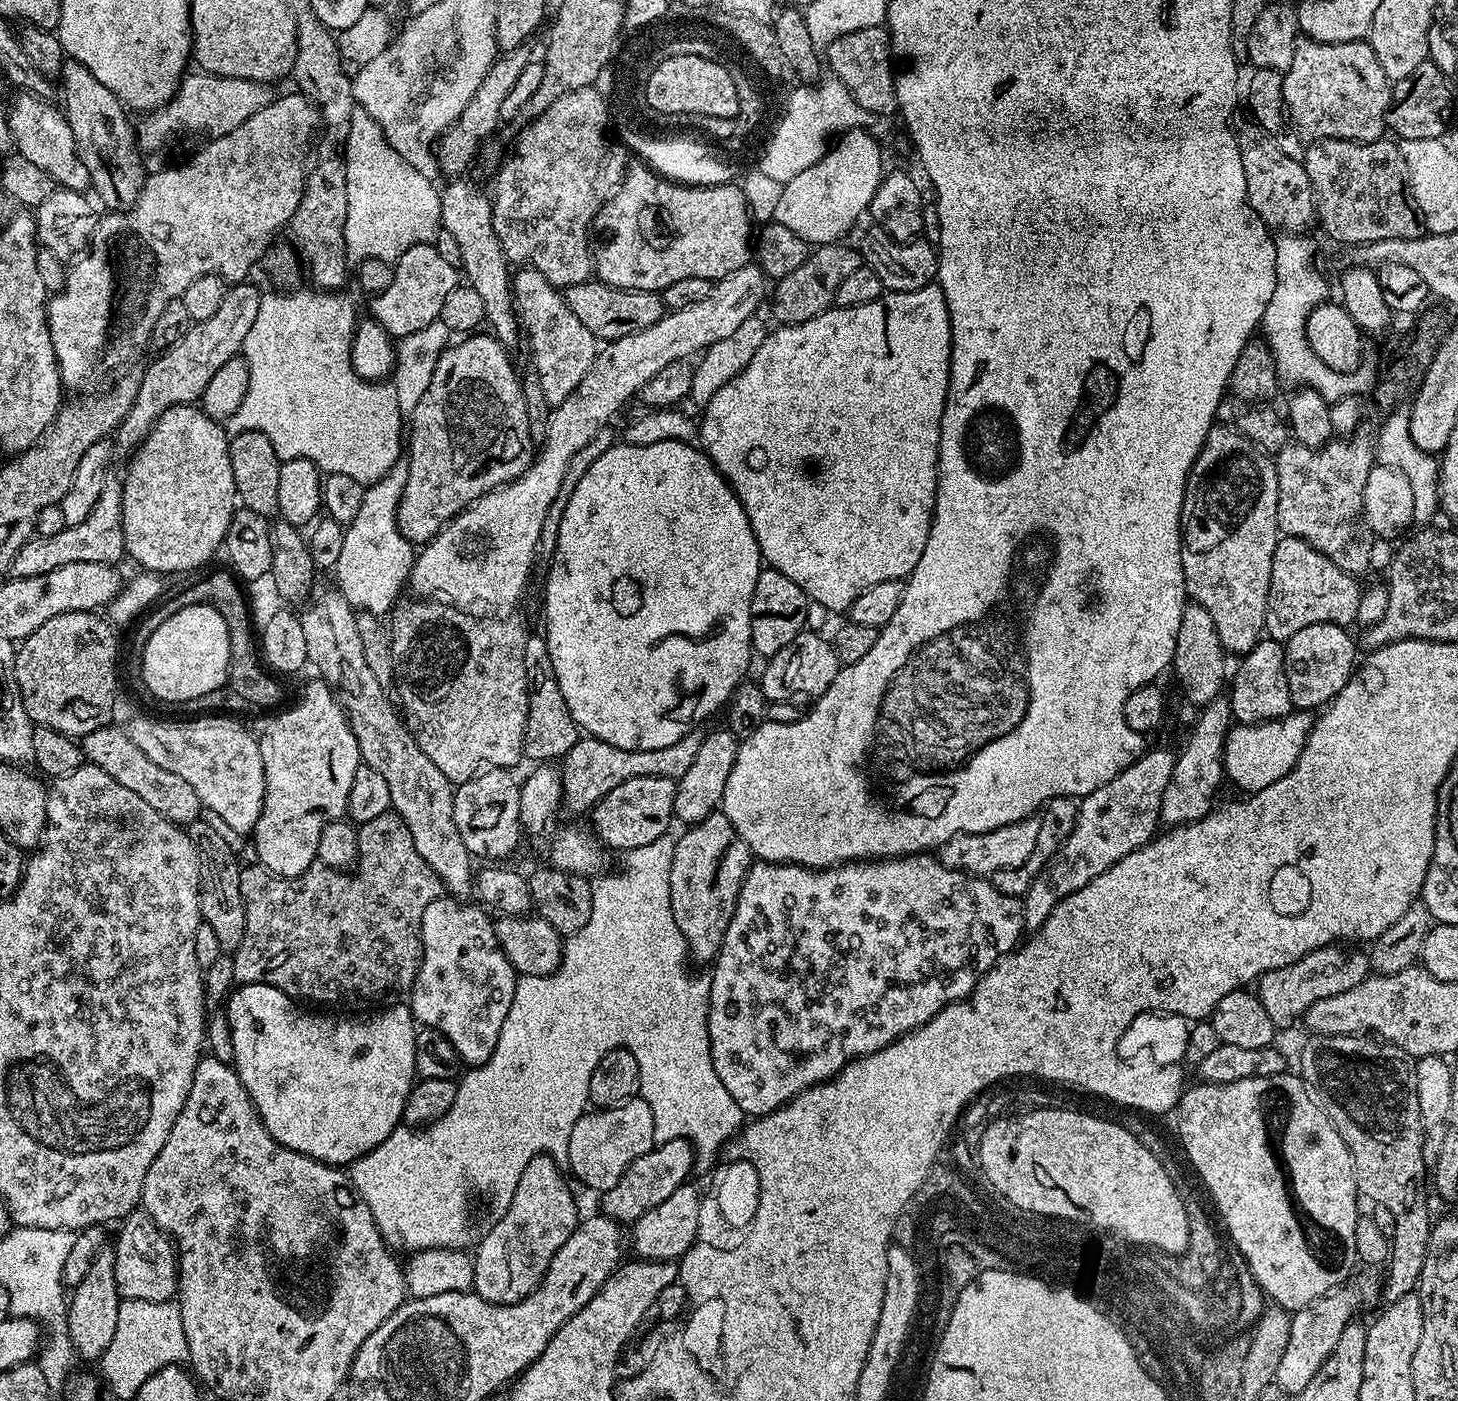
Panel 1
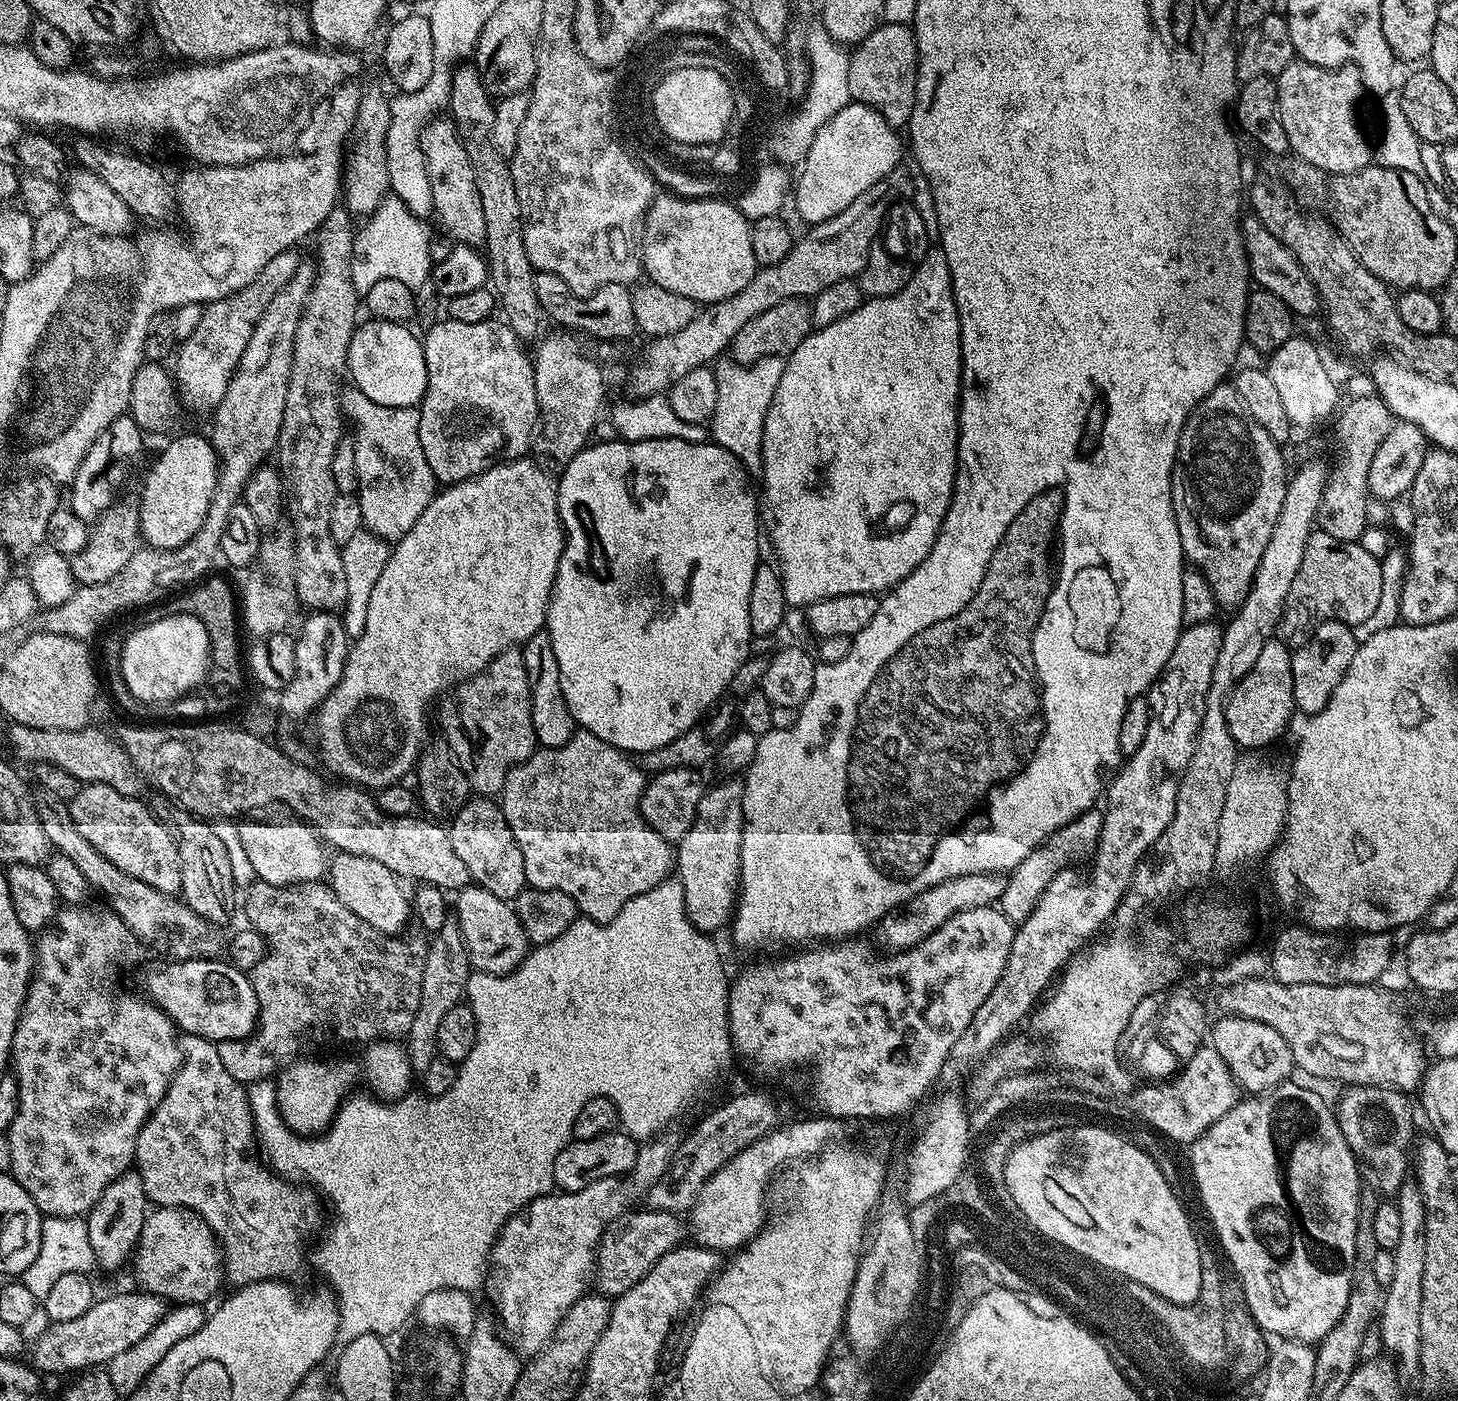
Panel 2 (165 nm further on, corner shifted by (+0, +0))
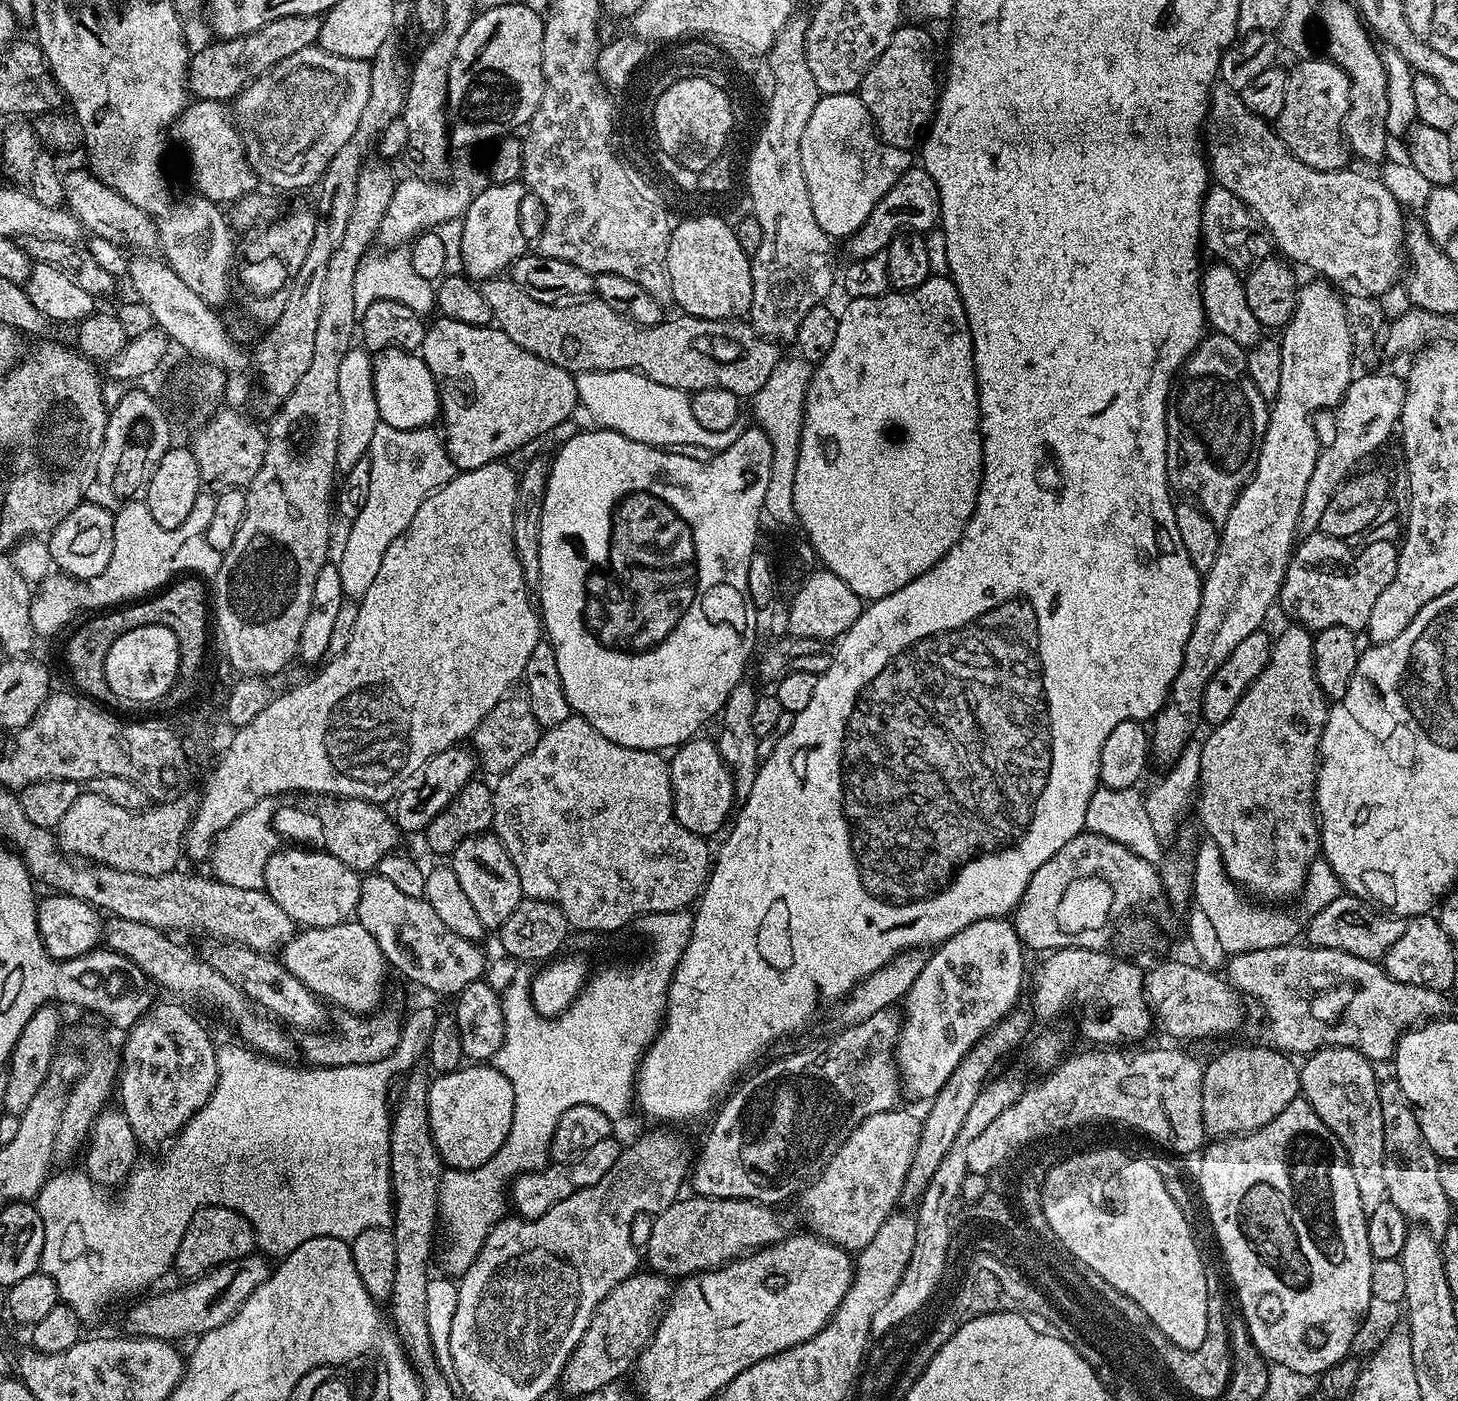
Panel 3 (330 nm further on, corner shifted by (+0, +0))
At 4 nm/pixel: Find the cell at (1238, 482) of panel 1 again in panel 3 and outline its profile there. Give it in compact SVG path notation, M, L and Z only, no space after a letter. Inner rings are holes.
M1219 334L1205 335L1200 345L1190 353L1188 359L1185 360L1183 368L1180 369L1172 386L1171 393L1168 397L1168 413L1166 414L1166 430L1168 431L1168 441L1166 442L1166 470L1168 471L1169 485L1177 493L1185 492L1185 497L1191 498L1195 503L1199 504L1200 509L1210 517L1210 519L1220 522L1225 516L1230 514L1232 504L1238 498L1238 494L1248 485L1249 478L1254 474L1256 463L1258 462L1258 454L1260 453L1260 443L1264 437L1264 431L1268 425L1268 414L1270 411L1269 401L1262 398L1262 394L1258 394L1258 386L1254 386L1254 382L1250 382L1248 377L1248 353L1242 347L1238 346L1238 342L1233 342L1228 336Z

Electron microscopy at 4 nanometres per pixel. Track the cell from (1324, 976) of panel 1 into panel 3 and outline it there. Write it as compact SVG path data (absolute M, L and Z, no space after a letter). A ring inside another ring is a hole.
M1342 894L1334 898L1330 906L1318 910L1318 914L1310 917L1306 924L1306 936L1308 932L1306 940L1314 948L1342 950L1358 958L1380 962L1383 961L1386 950L1390 950L1390 946L1394 946L1394 942L1402 938L1402 930L1406 930L1407 925L1407 919L1391 915L1384 910L1377 910L1371 903L1361 900L1359 896Z

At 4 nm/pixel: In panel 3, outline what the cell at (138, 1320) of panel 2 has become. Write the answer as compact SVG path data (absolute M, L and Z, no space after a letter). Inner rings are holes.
M249 1254L218 1264L209 1272L184 1282L181 1288L172 1288L169 1292L160 1292L157 1296L138 1301L129 1310L123 1331L129 1336L145 1336L169 1342L177 1342L183 1336L202 1337L229 1320L240 1309L242 1302L246 1302L246 1298L250 1298L250 1294L262 1286L262 1282L266 1282L269 1271L269 1261L260 1254Z

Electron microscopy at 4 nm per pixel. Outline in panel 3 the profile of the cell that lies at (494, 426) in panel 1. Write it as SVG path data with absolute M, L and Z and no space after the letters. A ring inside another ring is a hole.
M443 318L437 321L437 324L427 325L422 355L438 390L439 419L442 424L444 420L444 449L457 469L467 470L503 461L523 444L554 431L563 420L571 418L572 411L577 411L576 378L573 373L530 354L530 350L522 350L522 346L518 346L518 342L510 339L501 328L466 326L466 322Z

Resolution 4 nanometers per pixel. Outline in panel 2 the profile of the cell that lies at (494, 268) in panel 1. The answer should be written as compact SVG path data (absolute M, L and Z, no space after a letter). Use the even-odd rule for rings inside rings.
M451 118L431 120L420 135L422 158L426 174L430 174L430 190L434 194L431 207L436 211L445 233L461 244L480 246L485 243L486 221L482 212L482 198L479 197L474 169L459 140L458 130Z

